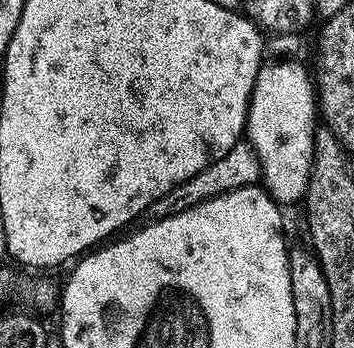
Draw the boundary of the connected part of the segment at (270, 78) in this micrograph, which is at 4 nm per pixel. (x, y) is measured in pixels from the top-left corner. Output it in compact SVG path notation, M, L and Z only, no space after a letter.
M272 59L261 65L248 104L246 140L260 160L263 188L267 189L270 196L284 207L287 207L291 201L299 202L308 191L318 128L318 93L314 88L314 77L313 74L311 77L296 61L298 60Z

